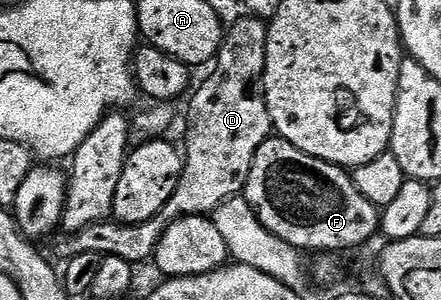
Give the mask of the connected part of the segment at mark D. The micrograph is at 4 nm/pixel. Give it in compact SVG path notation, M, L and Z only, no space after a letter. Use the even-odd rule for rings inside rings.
M247 16L229 25L224 31L224 42L217 52L212 75L191 95L192 103L188 106L188 131L184 134L182 157L184 167L180 173L180 182L176 191L166 200L166 204L149 222L124 226L115 220L90 224L78 233L71 235L70 248L72 254L98 254L101 258L118 256L118 260L126 260L139 264L153 257L158 240L162 240L162 232L174 220L194 216L195 214L211 215L223 202L243 195L244 185L250 176L250 168L254 164L254 156L258 148L273 133L272 121L268 105L264 99L264 69L266 68L266 44L268 43L268 22L261 18Z

